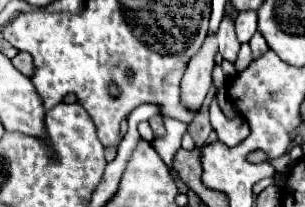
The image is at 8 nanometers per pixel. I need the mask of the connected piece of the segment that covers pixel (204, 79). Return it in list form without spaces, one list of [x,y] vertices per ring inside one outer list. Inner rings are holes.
[[[213,34],[205,38],[201,50],[191,58],[187,66],[187,72],[181,82],[181,100],[191,110],[197,110],[203,104],[205,94],[211,88],[211,72],[215,66],[215,54],[217,54],[217,42]]]

